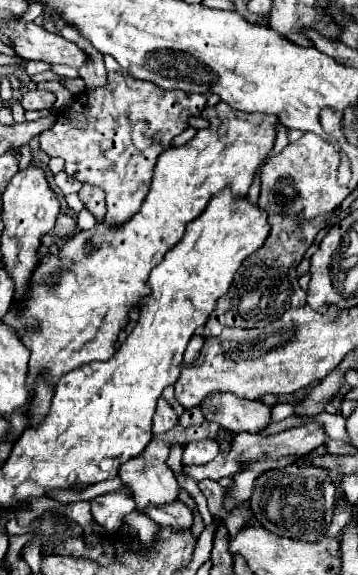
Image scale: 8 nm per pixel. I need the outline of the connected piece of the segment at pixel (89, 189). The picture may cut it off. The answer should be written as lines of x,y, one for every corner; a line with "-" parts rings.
84,185
80,189
80,199
84,203
84,207
96,217
96,221
100,223
106,215
106,203
104,203
104,193
98,189
98,187
92,187
92,185

